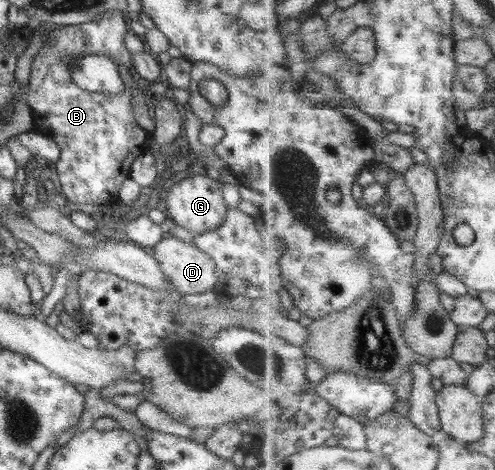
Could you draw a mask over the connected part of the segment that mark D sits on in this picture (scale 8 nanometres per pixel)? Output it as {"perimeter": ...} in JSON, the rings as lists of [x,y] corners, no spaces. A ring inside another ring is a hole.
{"perimeter":[[[162,237],[152,247],[152,258],[159,264],[168,284],[183,297],[187,294],[200,294],[213,289],[216,284],[214,263],[192,243],[183,243],[175,237]]]}

